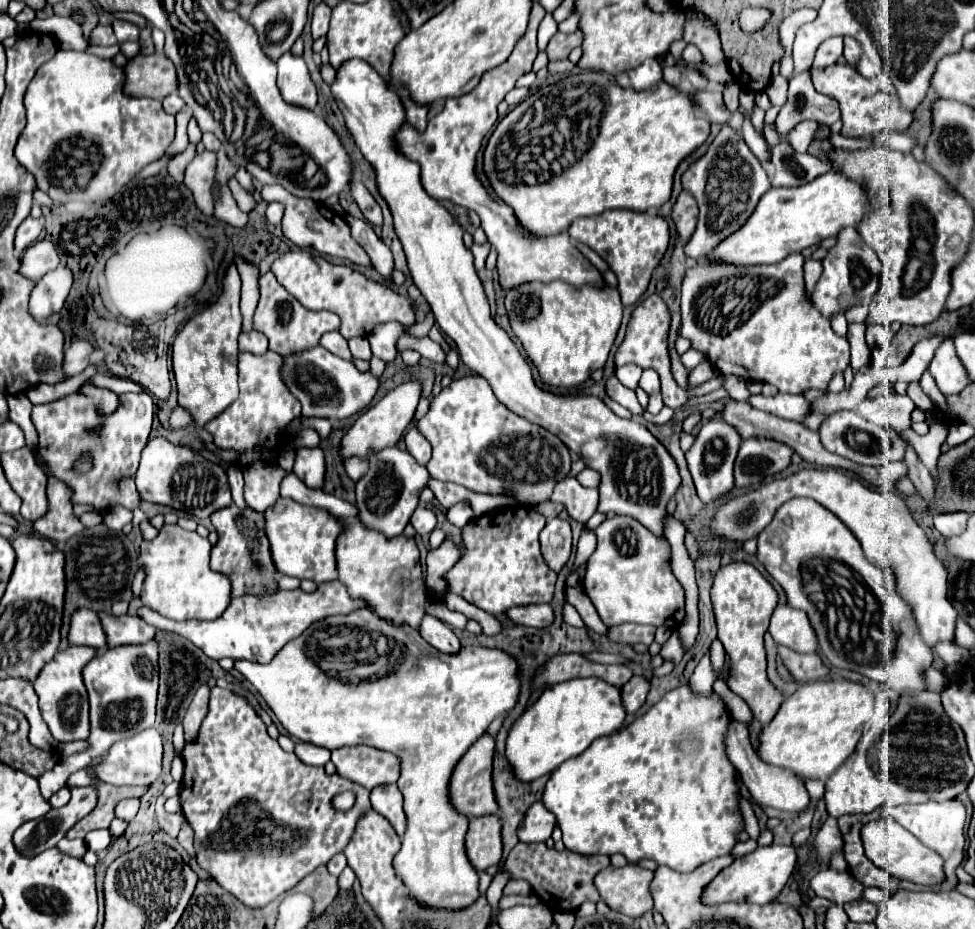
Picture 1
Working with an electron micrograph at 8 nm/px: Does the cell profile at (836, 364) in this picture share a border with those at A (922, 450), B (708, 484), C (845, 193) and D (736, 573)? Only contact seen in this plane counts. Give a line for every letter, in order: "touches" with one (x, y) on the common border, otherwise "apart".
A: apart
B: apart
C: touches (754, 264)
D: apart

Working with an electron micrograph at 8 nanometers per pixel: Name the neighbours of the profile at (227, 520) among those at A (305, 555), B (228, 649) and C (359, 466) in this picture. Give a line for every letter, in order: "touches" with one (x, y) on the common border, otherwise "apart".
A: touches (269, 544)
B: touches (254, 594)
C: apart

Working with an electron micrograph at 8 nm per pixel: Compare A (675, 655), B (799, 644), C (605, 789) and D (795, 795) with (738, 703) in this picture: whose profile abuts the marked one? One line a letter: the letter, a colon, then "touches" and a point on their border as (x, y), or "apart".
A: apart
B: apart
C: touches (723, 703)
D: touches (740, 719)

